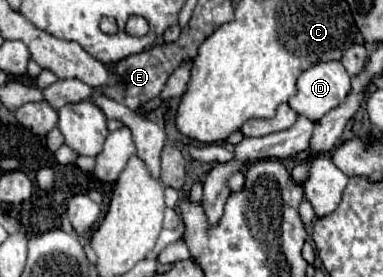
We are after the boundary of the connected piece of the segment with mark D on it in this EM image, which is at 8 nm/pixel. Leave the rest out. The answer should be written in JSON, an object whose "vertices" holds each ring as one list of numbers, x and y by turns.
{"vertices":[[341,61,317,63,303,71,297,81,297,95,289,99,289,105,299,115,319,121,347,97,349,89,351,77]]}

